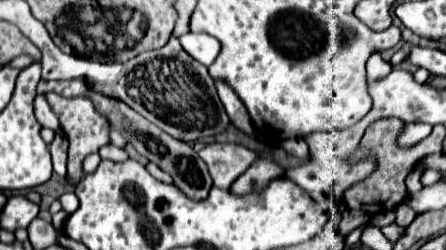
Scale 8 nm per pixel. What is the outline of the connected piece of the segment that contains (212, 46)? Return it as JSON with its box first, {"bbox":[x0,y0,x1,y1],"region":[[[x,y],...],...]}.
{"bbox":[178,31,220,67],"region":[[[188,31],[188,33],[180,35],[178,41],[190,57],[194,57],[196,61],[200,61],[206,67],[210,67],[210,63],[214,63],[214,59],[216,59],[216,53],[220,53],[220,41],[206,33]]]}

